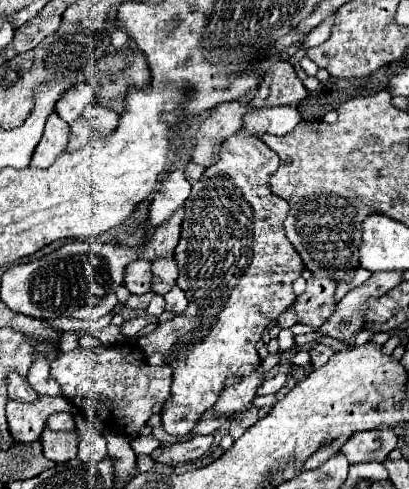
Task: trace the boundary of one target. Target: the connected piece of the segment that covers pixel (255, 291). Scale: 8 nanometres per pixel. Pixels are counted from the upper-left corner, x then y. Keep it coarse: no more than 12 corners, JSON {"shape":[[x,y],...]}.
{"shape":[[239,131],[193,184],[175,248],[185,316],[161,418],[189,434],[295,300],[303,262]]}

